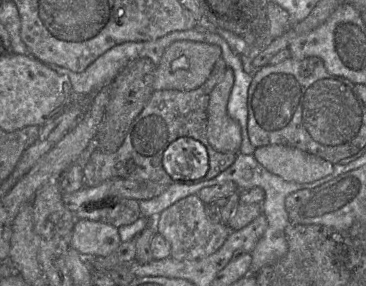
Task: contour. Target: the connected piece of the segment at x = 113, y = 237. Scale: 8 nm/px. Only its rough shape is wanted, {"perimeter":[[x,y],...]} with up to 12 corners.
{"perimeter":[[76,219],[70,247],[84,258],[108,256],[118,228]]}

